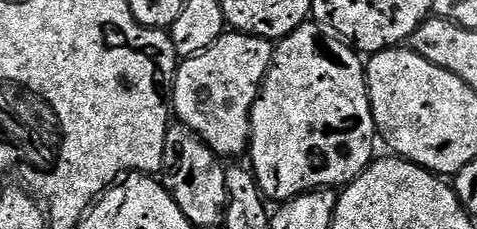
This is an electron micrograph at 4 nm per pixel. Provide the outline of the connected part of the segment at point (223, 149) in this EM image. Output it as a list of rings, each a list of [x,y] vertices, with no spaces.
[[[226,33],[220,35],[205,51],[189,59],[181,59],[177,64],[177,76],[173,78],[171,96],[171,111],[176,122],[202,139],[216,155],[244,156],[249,146],[249,114],[253,112],[265,75],[273,63],[274,50],[270,40],[257,35]]]

